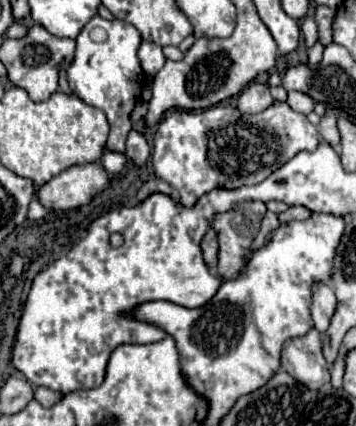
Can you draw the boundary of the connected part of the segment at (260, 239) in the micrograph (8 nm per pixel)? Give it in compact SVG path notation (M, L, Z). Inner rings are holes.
M267 211L267 213L265 213L265 217L263 217L263 223L261 223L261 229L259 229L257 237L255 237L255 239L253 239L253 243L251 243L251 251L253 251L253 249L259 249L259 247L267 241L269 233L271 233L277 225L279 225L279 221L277 221L275 213Z

